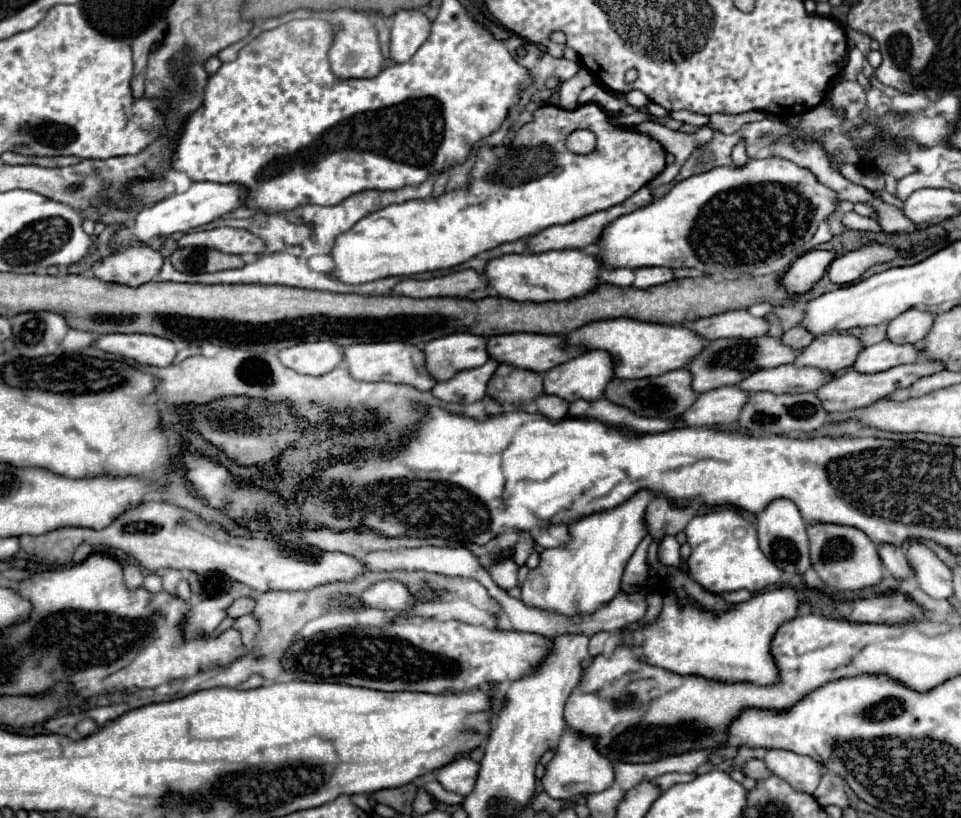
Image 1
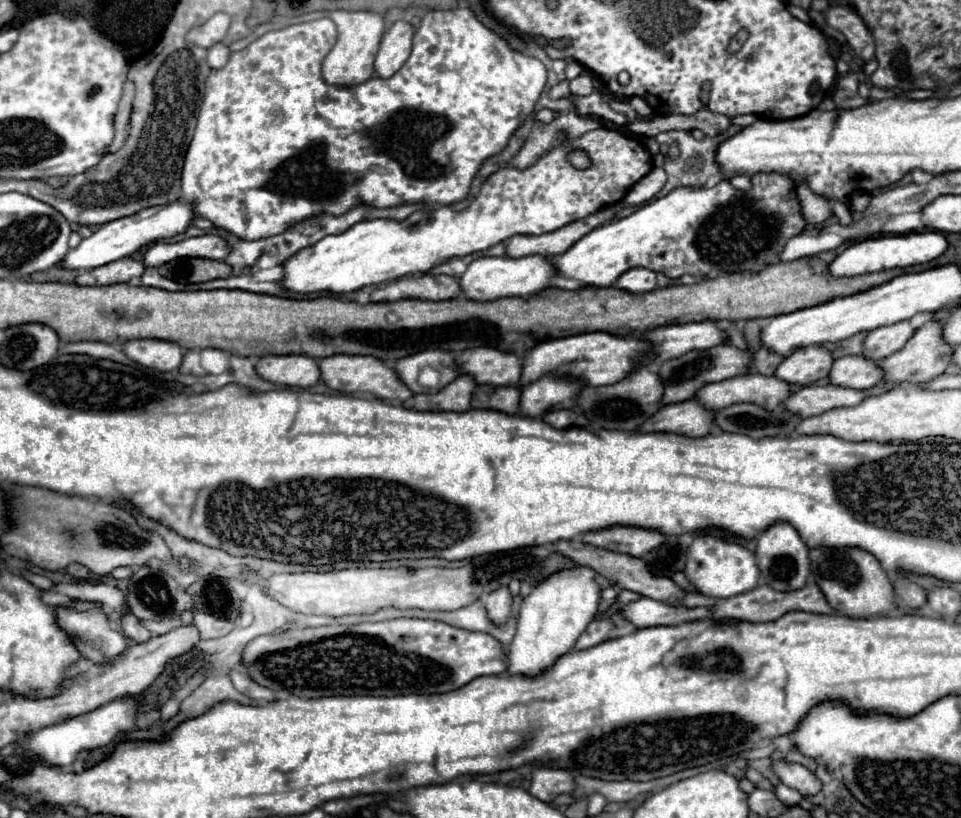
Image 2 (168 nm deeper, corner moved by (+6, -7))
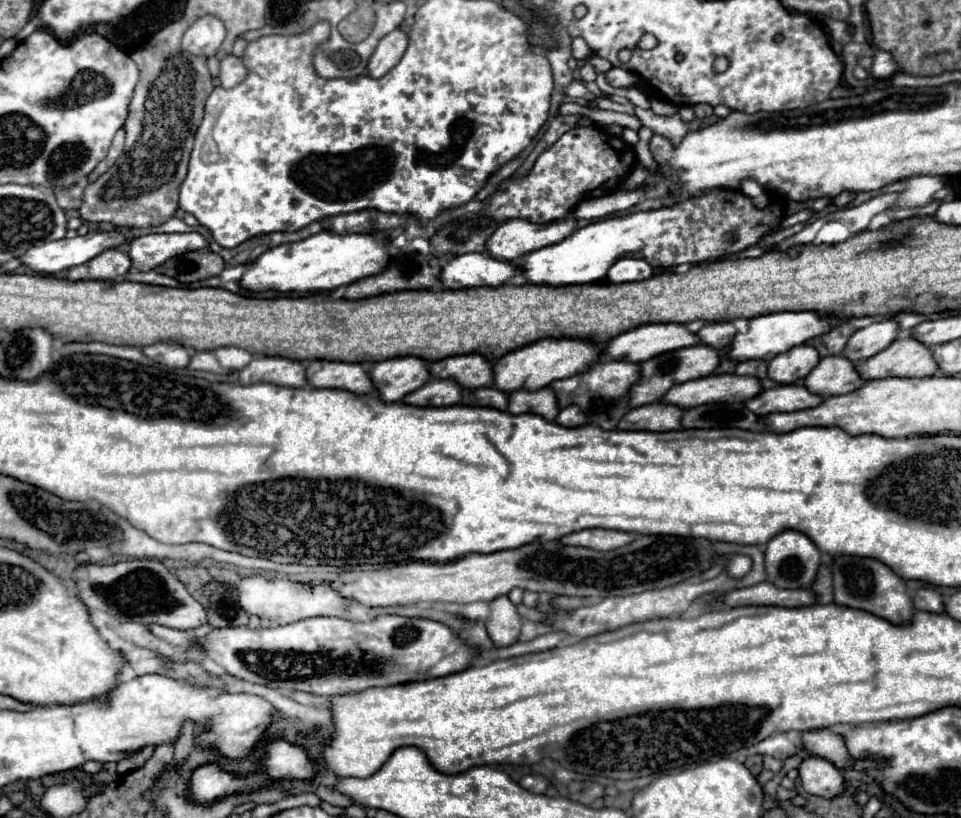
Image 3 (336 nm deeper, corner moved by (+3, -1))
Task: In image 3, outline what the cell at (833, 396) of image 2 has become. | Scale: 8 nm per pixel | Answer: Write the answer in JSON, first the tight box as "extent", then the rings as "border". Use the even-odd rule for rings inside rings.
{"extent":[745,384,823,416],"border":[[[789,384],[789,386],[775,386],[769,390],[763,390],[759,396],[747,400],[745,406],[757,416],[765,416],[771,412],[807,410],[807,408],[819,406],[821,402],[823,398],[817,394],[811,394],[805,386]]]}

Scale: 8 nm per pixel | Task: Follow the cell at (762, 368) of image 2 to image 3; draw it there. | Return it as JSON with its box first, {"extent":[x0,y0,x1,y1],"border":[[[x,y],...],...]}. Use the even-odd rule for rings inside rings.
{"extent":[735,360,767,380],"border":[[[765,360],[739,362],[737,368],[735,368],[735,374],[739,374],[739,376],[755,376],[755,378],[763,380],[767,376],[767,362]]]}

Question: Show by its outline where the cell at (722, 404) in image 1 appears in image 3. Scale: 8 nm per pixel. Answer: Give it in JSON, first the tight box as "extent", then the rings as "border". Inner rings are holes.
{"extent":[617,402,683,432],"border":[[[653,402],[647,406],[639,406],[629,410],[617,424],[619,430],[647,430],[647,432],[671,432],[679,430],[677,422],[681,420],[683,410],[677,406],[665,406],[661,402]]]}

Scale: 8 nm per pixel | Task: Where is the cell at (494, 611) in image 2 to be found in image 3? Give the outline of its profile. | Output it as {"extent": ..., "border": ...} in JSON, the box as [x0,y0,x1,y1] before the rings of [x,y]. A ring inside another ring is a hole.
{"extent":[485,598,521,648],"border":[[[497,598],[491,602],[491,614],[485,622],[487,634],[497,648],[511,646],[517,642],[521,632],[521,616],[517,614],[515,606],[509,598]]]}

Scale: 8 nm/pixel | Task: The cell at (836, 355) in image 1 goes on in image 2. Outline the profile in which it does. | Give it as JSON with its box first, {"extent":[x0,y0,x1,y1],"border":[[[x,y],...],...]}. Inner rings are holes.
{"extent":[776,346,834,386],"border":[[[806,346],[792,352],[776,370],[780,380],[788,384],[810,386],[814,382],[824,382],[832,370],[834,356],[822,346]]]}

